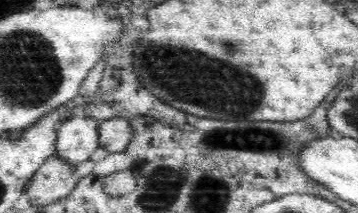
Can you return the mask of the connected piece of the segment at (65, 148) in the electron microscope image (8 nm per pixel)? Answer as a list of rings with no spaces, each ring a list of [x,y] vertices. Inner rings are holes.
[[[82,114],[66,119],[57,131],[57,142],[53,144],[54,156],[58,156],[68,165],[79,165],[91,160],[98,150],[99,119],[94,120]]]

